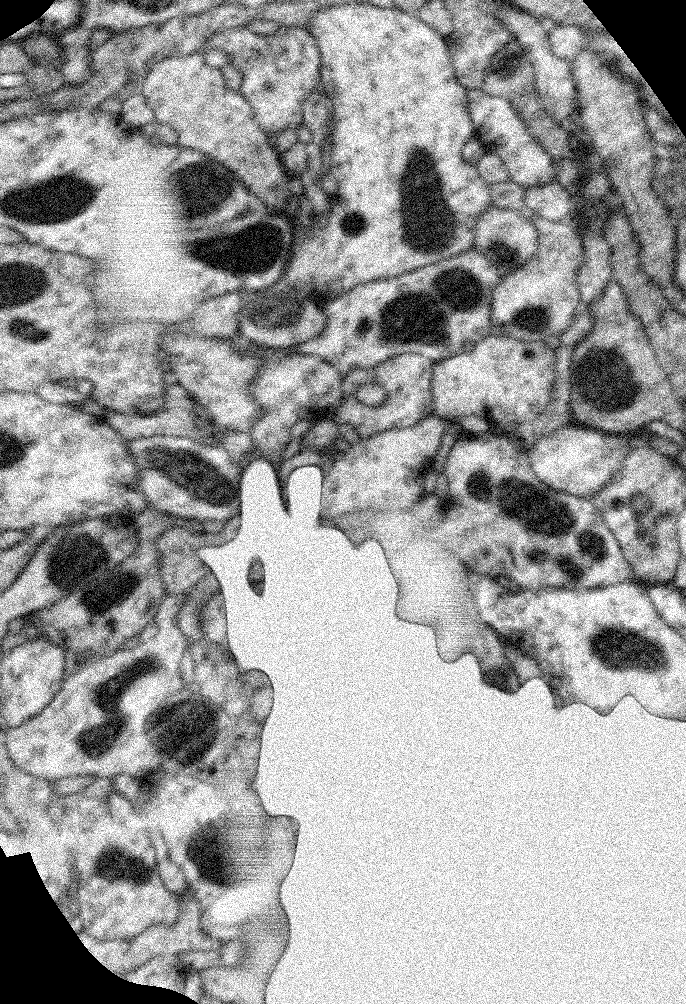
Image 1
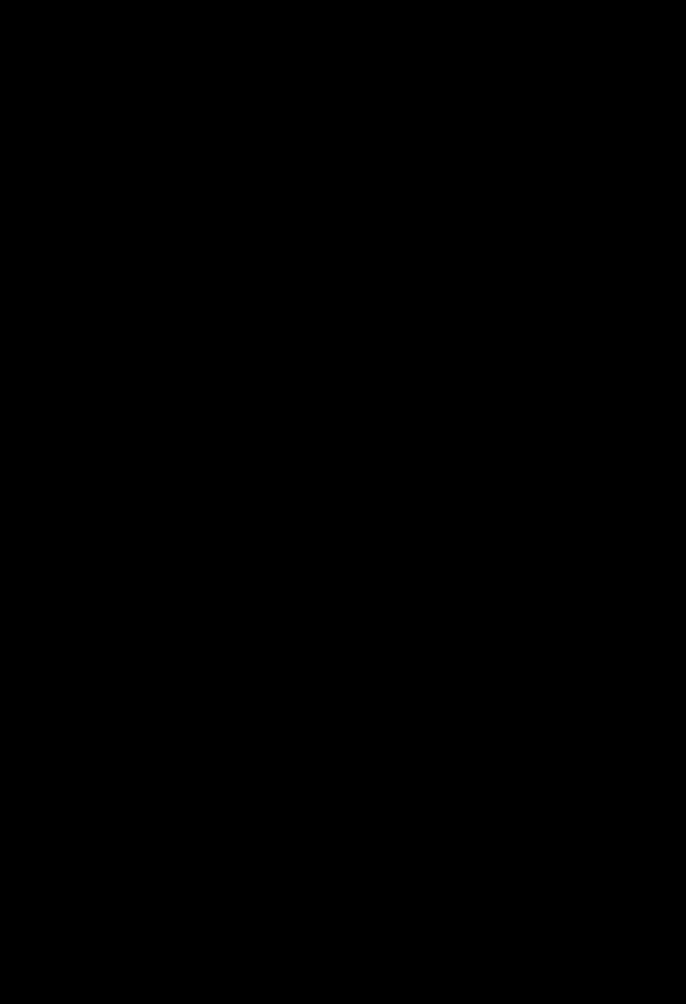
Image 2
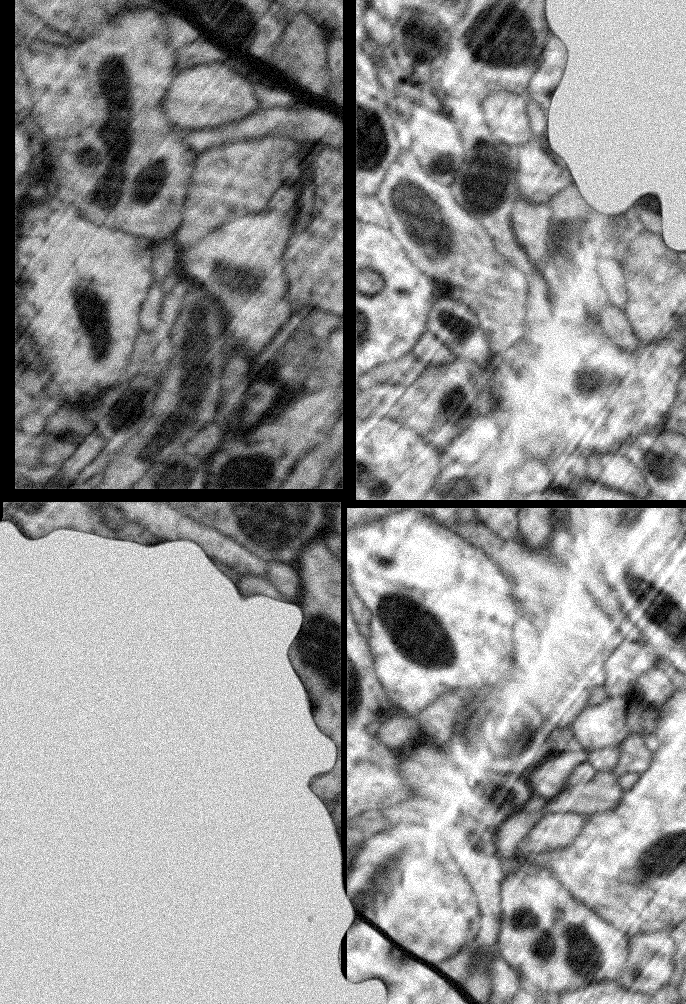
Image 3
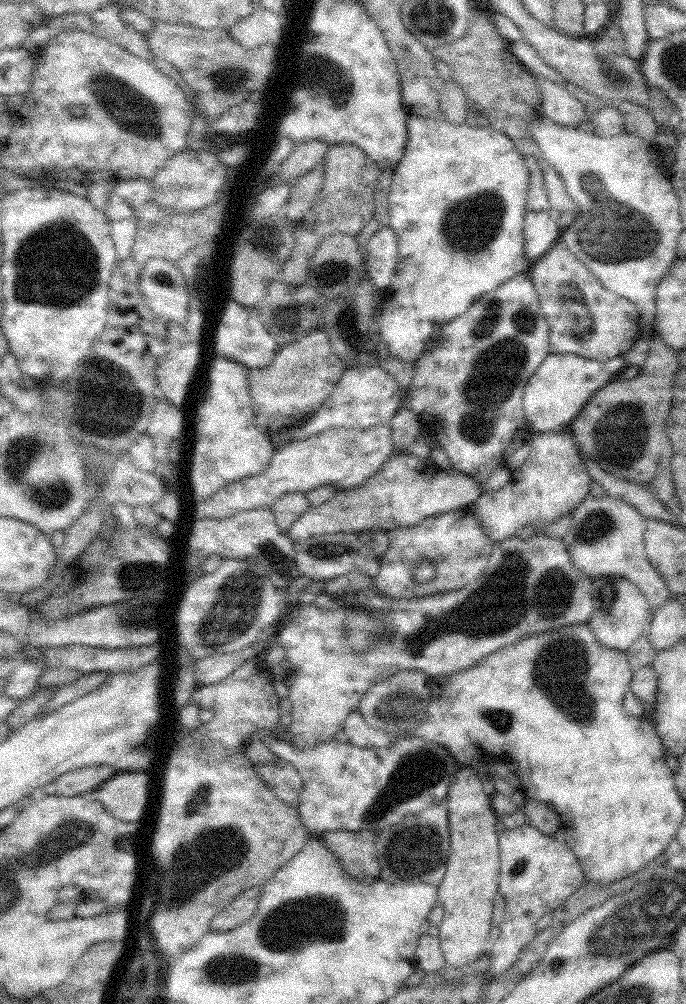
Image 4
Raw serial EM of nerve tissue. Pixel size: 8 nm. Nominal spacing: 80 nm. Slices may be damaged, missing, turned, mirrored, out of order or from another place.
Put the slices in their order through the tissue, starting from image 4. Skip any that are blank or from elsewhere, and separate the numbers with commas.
4, 1, 3

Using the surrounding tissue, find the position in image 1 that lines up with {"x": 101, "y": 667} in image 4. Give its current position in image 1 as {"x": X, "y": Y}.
{"x": 17, "y": 543}

